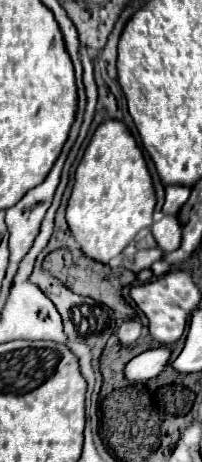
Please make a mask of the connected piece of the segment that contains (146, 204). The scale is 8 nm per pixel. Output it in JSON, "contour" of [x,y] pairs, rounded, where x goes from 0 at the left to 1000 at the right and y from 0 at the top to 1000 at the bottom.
{"contour":[[[584,258],[505,262],[376,366],[366,405],[327,448],[337,496],[406,548],[495,569],[554,565],[644,522],[663,522],[693,496],[752,487],[762,444],[772,422],[752,383],[644,279]]]}

